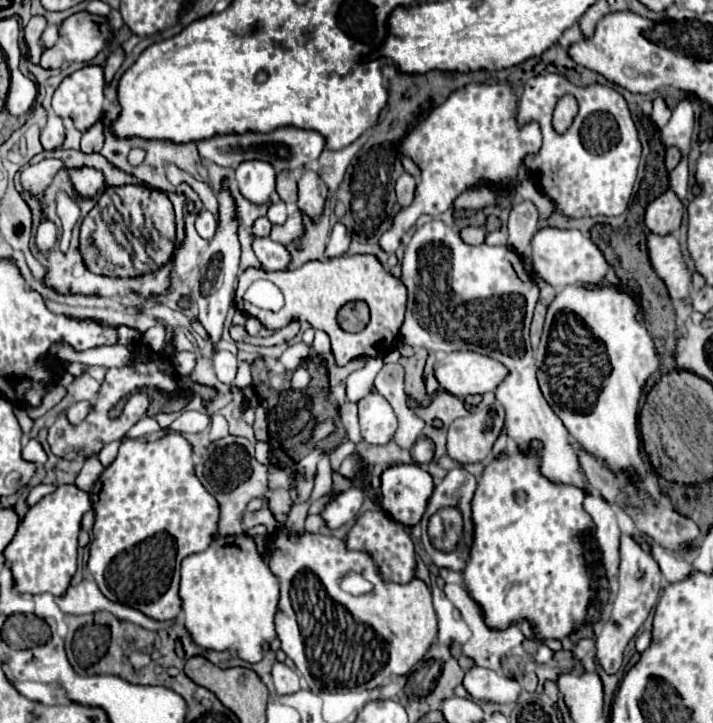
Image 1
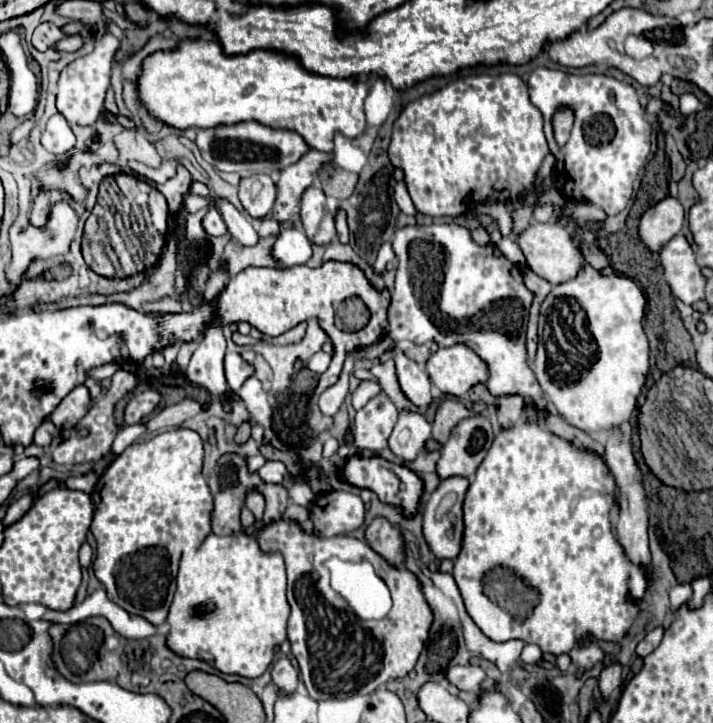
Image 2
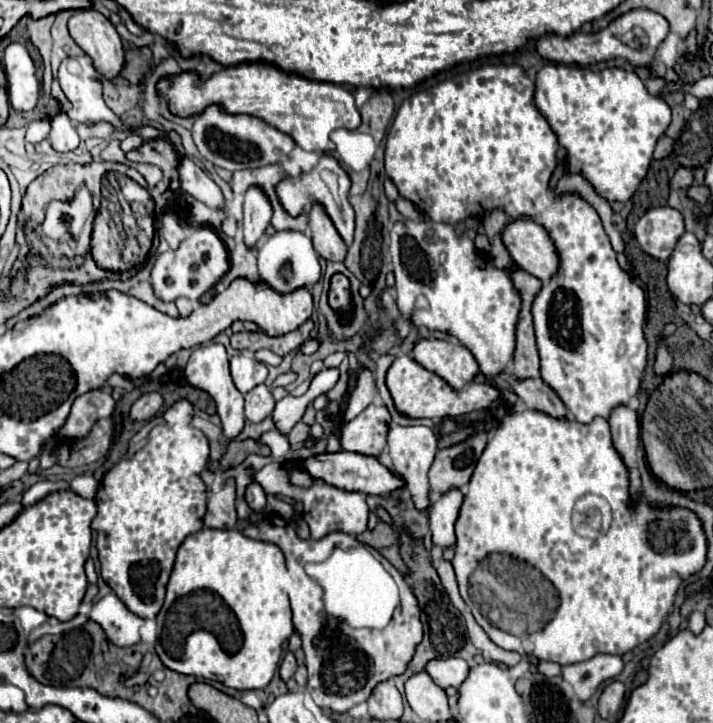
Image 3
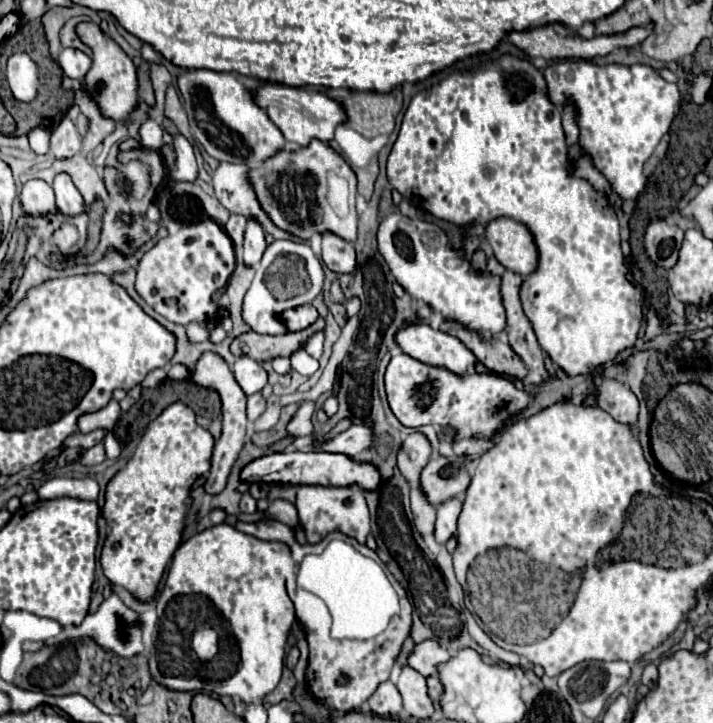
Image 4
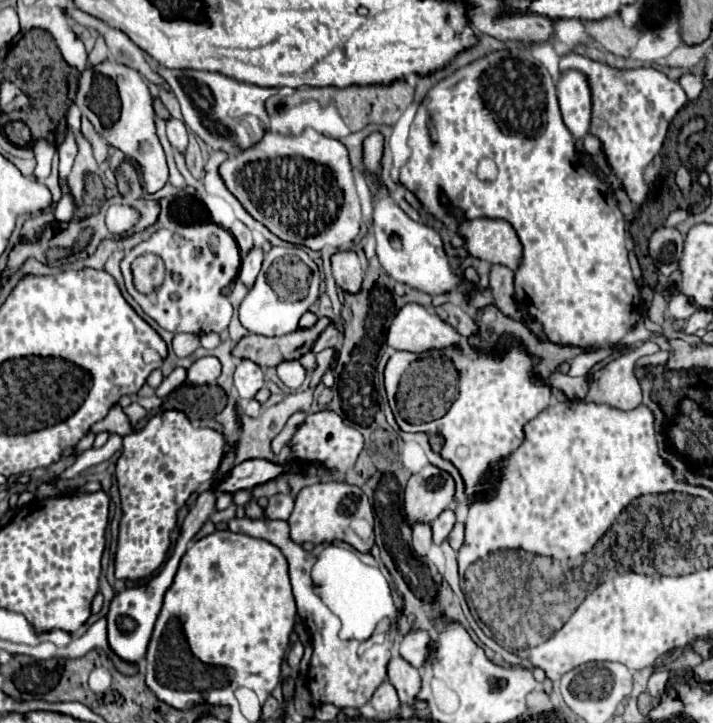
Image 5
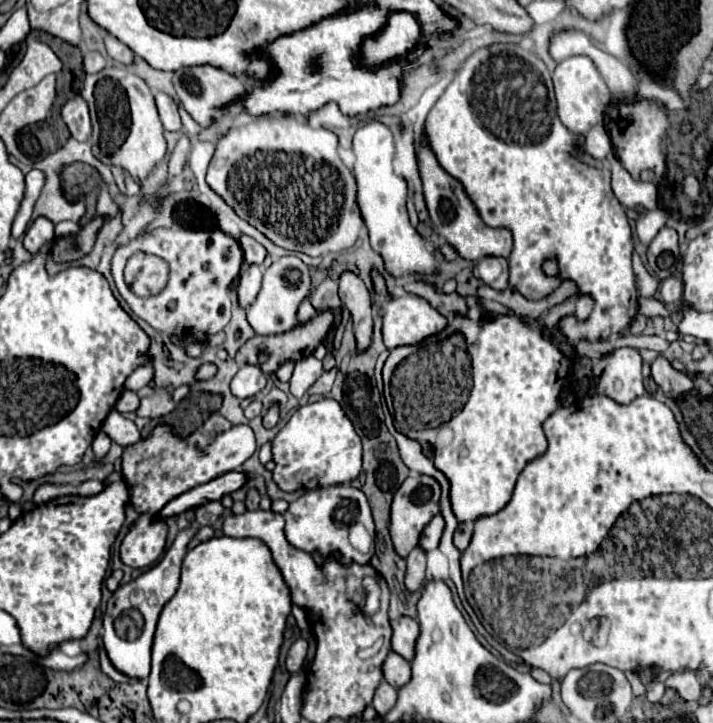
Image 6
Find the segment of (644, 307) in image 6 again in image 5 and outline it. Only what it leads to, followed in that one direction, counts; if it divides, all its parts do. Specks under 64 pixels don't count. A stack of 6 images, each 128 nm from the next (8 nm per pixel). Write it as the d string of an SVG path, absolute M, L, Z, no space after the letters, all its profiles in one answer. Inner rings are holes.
M676 294L668 302L666 312L668 312L668 316L672 316L676 320L688 320L694 314L694 306L690 304L690 300L684 294Z

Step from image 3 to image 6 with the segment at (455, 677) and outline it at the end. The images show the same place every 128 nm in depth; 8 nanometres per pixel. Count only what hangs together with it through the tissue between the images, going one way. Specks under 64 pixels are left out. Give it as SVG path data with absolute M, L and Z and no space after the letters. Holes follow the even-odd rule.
M400 616L400 620L390 620L390 624L392 624L392 650L404 656L406 660L412 660L414 642L420 634L418 622L410 616Z

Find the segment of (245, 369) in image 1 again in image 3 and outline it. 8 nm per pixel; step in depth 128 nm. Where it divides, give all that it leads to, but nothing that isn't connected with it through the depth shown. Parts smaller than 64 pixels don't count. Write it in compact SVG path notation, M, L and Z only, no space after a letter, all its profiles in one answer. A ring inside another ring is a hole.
M264 384L252 388L252 390L244 396L244 400L246 400L246 404L244 404L246 418L248 418L250 422L260 422L260 420L264 420L264 418L274 410L274 404L276 404L276 400L274 400L270 388L264 386Z

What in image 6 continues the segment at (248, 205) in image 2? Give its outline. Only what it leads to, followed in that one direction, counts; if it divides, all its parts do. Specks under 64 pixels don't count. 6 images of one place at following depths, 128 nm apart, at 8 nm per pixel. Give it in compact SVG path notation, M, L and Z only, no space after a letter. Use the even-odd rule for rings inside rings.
M248 266L244 268L238 284L238 302L242 310L248 310L252 306L252 300L256 300L262 284L262 268L260 266Z

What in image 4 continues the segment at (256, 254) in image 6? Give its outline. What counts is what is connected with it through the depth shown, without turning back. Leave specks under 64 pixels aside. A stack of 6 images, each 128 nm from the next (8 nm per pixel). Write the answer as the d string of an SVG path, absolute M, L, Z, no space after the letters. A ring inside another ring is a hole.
M232 214L230 220L226 222L226 234L232 238L234 246L238 248L238 256L240 256L240 248L242 248L242 242L244 242L244 228L246 228L246 218L244 216L238 216L238 214Z

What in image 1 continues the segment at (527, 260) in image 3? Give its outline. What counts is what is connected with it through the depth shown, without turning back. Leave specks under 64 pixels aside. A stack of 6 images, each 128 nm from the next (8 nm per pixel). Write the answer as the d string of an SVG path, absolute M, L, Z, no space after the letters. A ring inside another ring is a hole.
M540 228L532 238L532 266L534 272L544 278L554 288L564 288L570 284L600 284L604 278L608 264L598 250L598 246L580 234L580 230L564 230L564 228Z

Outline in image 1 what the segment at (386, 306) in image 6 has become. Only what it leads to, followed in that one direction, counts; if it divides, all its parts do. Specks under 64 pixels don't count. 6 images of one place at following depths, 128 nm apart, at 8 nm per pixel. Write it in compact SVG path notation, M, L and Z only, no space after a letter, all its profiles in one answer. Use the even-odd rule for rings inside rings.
M470 350L450 352L434 366L438 384L458 398L490 393L506 378L506 374L508 370L498 360Z

